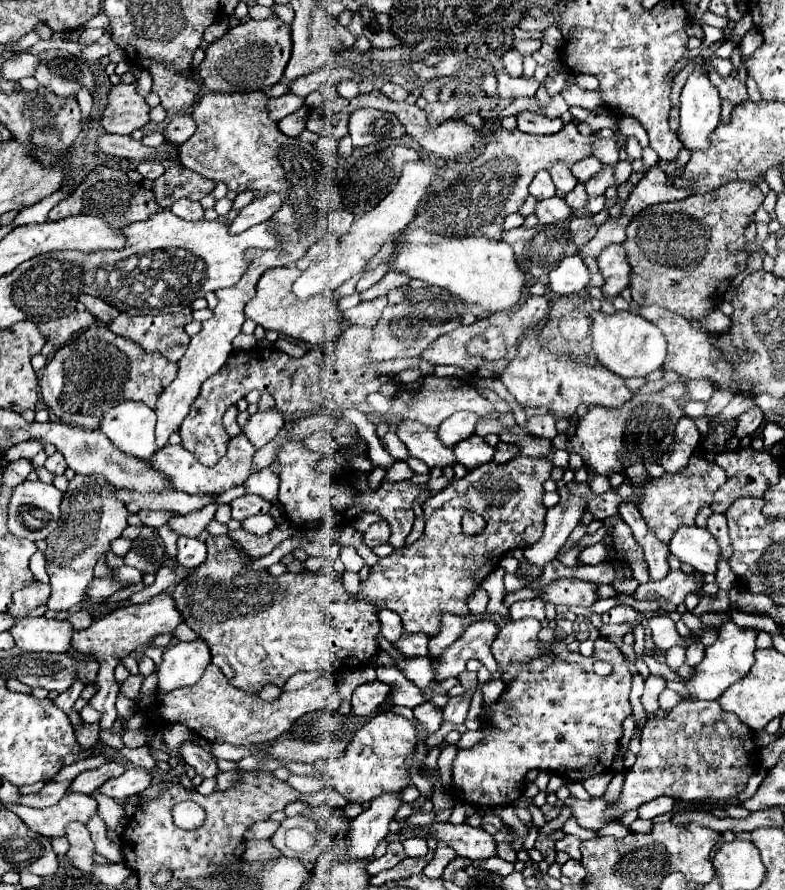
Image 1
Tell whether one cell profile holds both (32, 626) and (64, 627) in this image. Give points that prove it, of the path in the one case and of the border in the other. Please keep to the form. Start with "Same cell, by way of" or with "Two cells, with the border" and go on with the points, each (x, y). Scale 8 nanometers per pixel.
Same cell, by way of (47, 633)

